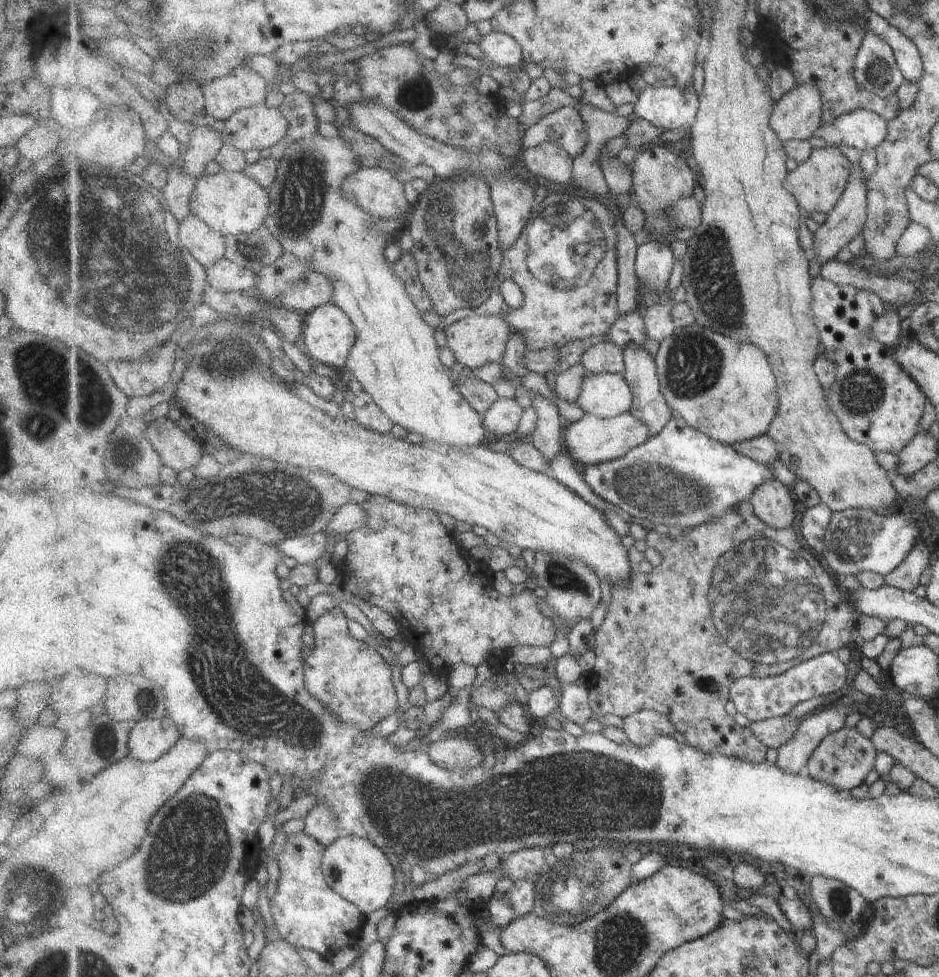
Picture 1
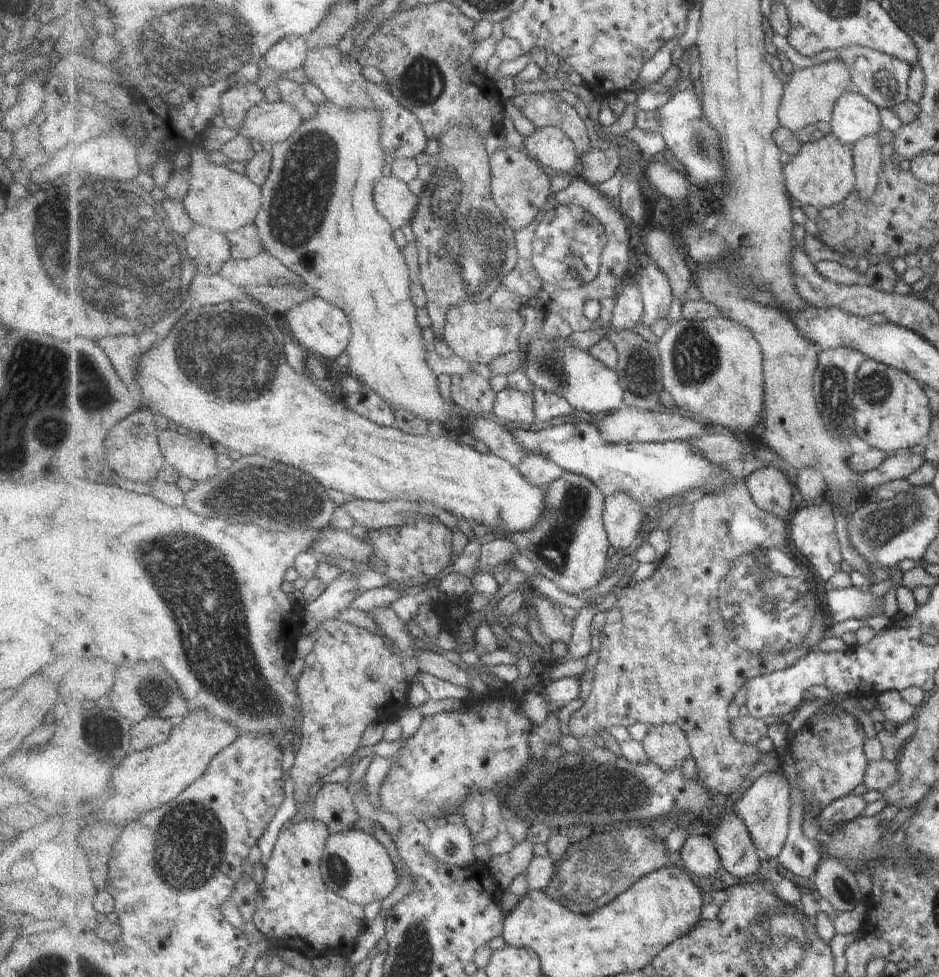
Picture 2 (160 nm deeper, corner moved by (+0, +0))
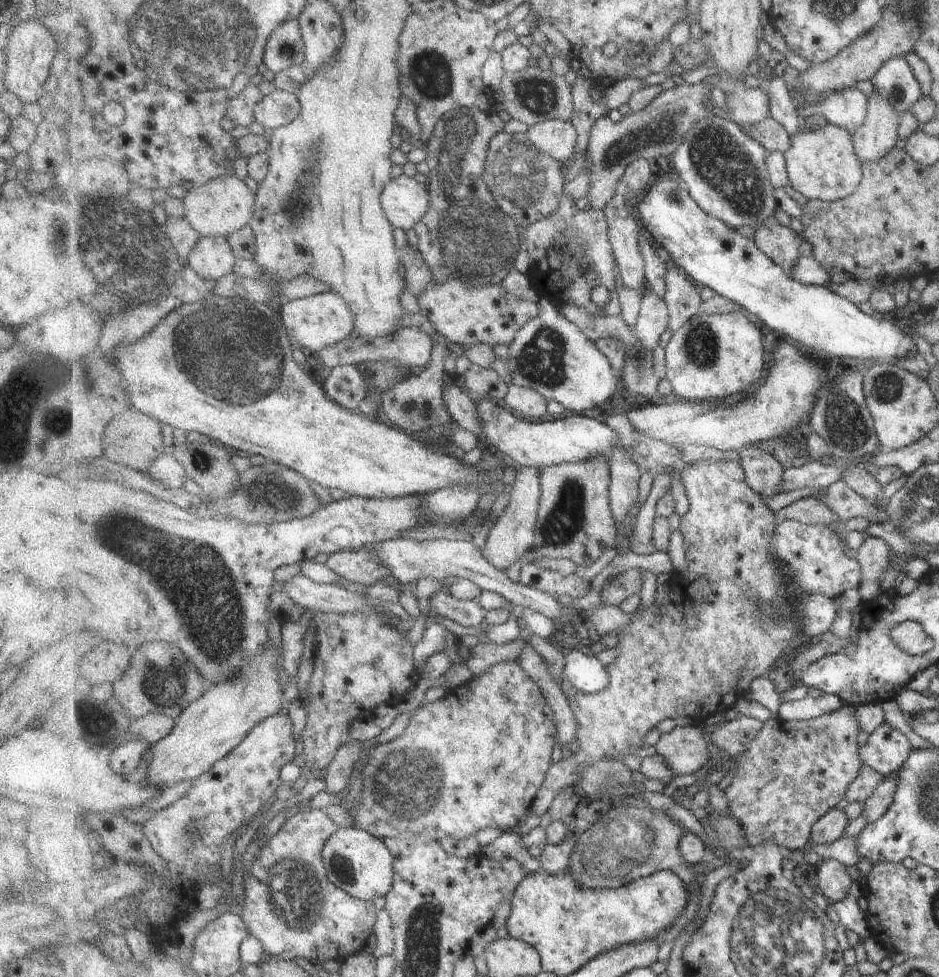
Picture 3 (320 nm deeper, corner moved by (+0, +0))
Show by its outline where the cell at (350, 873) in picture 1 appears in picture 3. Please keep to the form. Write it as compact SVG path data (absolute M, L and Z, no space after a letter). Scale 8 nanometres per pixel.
M340 827L323 852L330 880L356 898L368 901L387 897L395 887L395 854L380 837L360 827Z

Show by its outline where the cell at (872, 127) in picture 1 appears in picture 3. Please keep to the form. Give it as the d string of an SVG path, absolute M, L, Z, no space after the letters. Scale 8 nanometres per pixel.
M857 87L840 89L834 95L826 95L819 105L806 107L804 116L823 114L830 123L855 133L867 116L867 96Z

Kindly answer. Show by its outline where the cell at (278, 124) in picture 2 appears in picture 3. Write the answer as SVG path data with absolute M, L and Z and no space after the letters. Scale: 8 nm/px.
M278 87L276 92L266 95L256 107L256 118L265 128L277 128L292 124L302 112L302 103L295 92Z

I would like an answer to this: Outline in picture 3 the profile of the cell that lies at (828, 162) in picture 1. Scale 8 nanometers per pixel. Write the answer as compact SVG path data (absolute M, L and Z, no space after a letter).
M834 123L814 130L799 130L793 136L793 145L788 152L787 163L791 184L809 200L839 201L858 192L863 180L863 164L855 149L853 133Z

